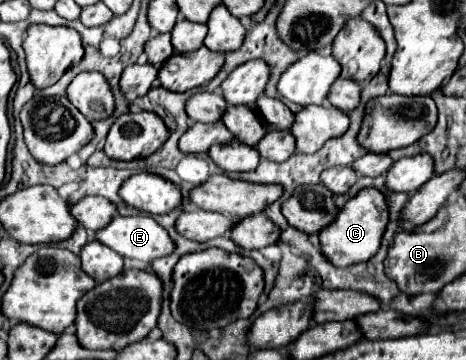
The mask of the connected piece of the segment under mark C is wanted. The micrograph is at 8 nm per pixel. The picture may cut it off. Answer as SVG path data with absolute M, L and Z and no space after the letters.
M362 188L354 198L350 198L338 212L336 220L320 232L320 244L324 248L324 254L332 260L332 264L338 266L350 266L364 260L370 260L382 242L382 236L386 232L390 212L386 208L386 196L384 192L376 188Z

